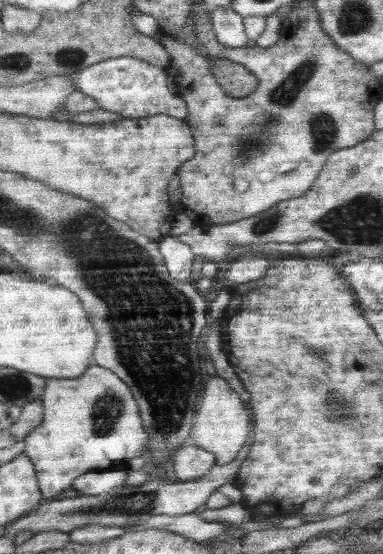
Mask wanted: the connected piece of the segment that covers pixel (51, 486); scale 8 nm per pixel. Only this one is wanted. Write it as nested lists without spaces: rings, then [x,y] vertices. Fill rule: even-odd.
[[[91,366],[86,374],[78,378],[52,378],[42,400],[46,405],[45,422],[25,440],[25,454],[36,464],[43,499],[56,499],[64,490],[74,488],[75,481],[80,477],[96,471],[96,468],[122,466],[130,458],[150,456],[150,436],[144,432],[140,420],[146,418],[146,414],[142,414],[142,402],[138,402],[134,386],[130,386],[130,382],[122,382],[113,370]]]

